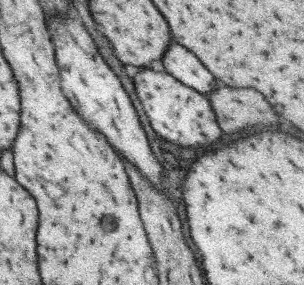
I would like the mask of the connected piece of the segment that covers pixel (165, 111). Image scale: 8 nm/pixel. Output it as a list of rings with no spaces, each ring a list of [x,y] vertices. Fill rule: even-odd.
[[[150,67],[139,68],[138,73],[133,77],[133,83],[136,96],[154,132],[160,134],[164,140],[178,142],[180,146],[200,146],[200,148],[212,146],[220,140],[222,130],[218,128],[214,110],[210,108],[204,94],[180,84],[171,74],[156,72]]]

